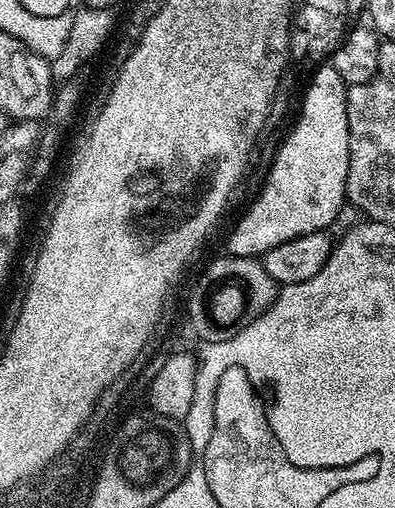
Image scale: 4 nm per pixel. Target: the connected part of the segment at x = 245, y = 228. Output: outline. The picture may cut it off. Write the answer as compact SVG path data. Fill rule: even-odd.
M319 66L314 71L295 129L284 138L283 145L281 140L262 187L250 201L251 209L236 222L227 240L226 251L232 256L259 258L273 250L273 246L281 246L281 242L330 229L339 211L345 208L349 174L349 84L332 66Z

